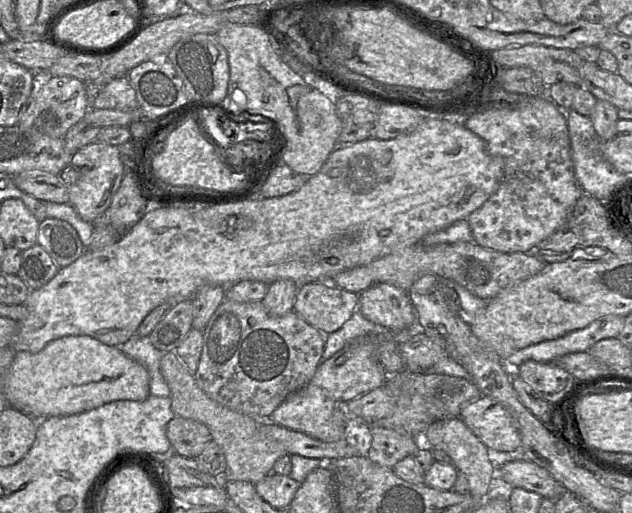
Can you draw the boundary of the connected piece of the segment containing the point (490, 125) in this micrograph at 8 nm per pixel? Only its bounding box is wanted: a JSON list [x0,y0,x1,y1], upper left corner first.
[463,95,583,252]

